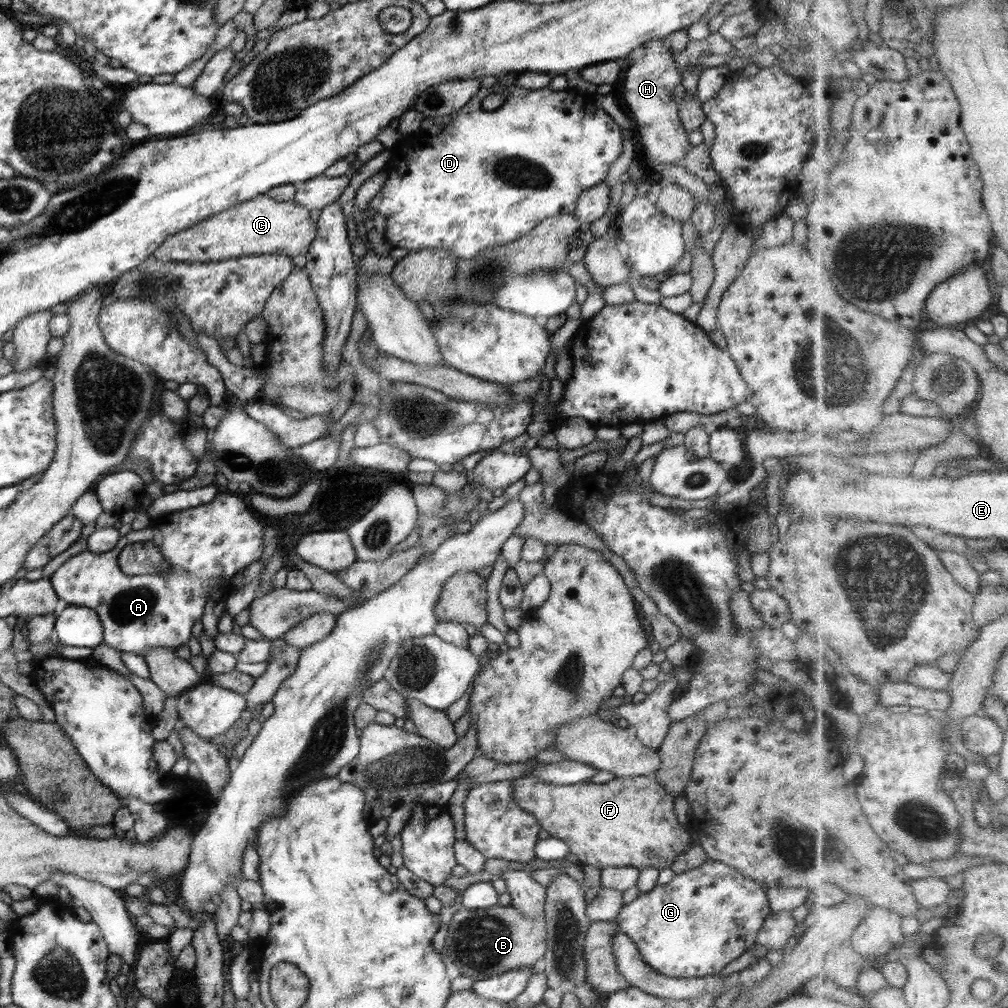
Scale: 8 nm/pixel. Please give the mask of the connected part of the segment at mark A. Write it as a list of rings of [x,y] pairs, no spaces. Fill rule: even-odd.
[[[221,491],[209,504],[174,512],[167,517],[167,522],[146,527],[143,530],[132,530],[116,544],[113,550],[96,553],[88,550],[66,560],[52,576],[49,577],[53,589],[64,605],[78,605],[96,611],[102,622],[102,643],[121,652],[134,652],[141,655],[152,648],[178,649],[190,642],[194,623],[201,617],[209,594],[222,583],[222,588],[231,583],[238,571],[244,570],[254,562],[267,555],[264,551],[263,537],[266,525],[256,518],[244,503],[243,491],[230,493]],[[136,542],[152,542],[162,551],[164,560],[170,569],[162,574],[128,576],[120,571],[118,556],[126,546]]]

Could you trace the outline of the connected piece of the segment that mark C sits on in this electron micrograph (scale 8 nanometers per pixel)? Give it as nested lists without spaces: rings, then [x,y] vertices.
[[[260,195],[252,200],[241,202],[224,210],[204,222],[199,222],[186,230],[169,236],[154,252],[153,257],[160,262],[209,263],[240,258],[244,255],[282,253],[293,257],[306,255],[317,235],[316,223],[310,217],[310,211],[294,199],[291,201],[274,200],[271,196]]]

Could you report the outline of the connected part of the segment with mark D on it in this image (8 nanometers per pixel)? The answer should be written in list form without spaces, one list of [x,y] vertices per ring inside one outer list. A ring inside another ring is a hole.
[[[498,83],[491,88],[481,87],[480,91],[458,112],[452,114],[451,120],[444,123],[442,127],[440,135],[437,136],[430,135],[423,130],[402,136],[400,142],[392,149],[392,164],[389,164],[390,170],[388,170],[386,182],[382,185],[380,192],[370,201],[369,208],[384,214],[387,218],[383,234],[393,248],[406,248],[408,251],[440,249],[451,252],[454,258],[474,258],[481,250],[503,245],[527,235],[544,219],[569,212],[573,213],[579,194],[605,182],[610,167],[623,152],[623,134],[619,124],[616,124],[616,121],[605,110],[598,107],[591,96],[579,94],[569,89],[554,91],[545,87],[540,90],[526,90],[517,85],[506,87]],[[490,94],[504,94],[506,99],[503,105],[491,111],[484,109],[482,100]]]

